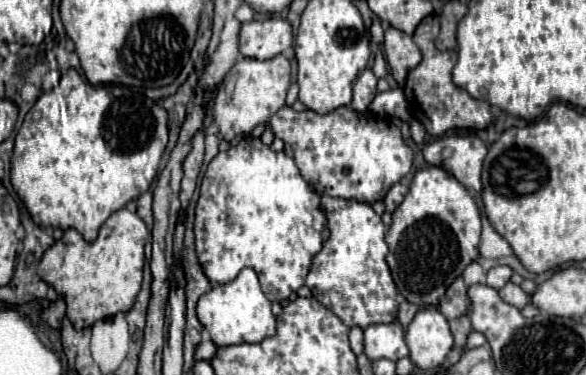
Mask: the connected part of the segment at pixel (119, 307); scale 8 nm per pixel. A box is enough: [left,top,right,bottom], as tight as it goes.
[38,208,150,328]

